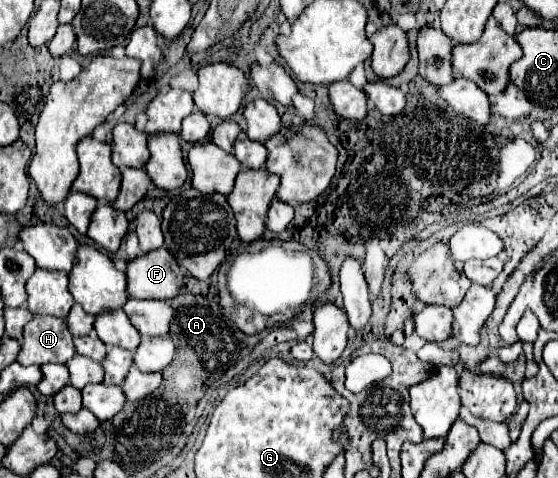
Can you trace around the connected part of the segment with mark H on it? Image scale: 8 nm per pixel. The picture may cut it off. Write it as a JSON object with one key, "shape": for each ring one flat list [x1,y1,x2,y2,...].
{"shape":[[35,316,25,324,23,344,17,356,19,364,65,364,71,356,75,356,75,346,65,320,55,316]]}

